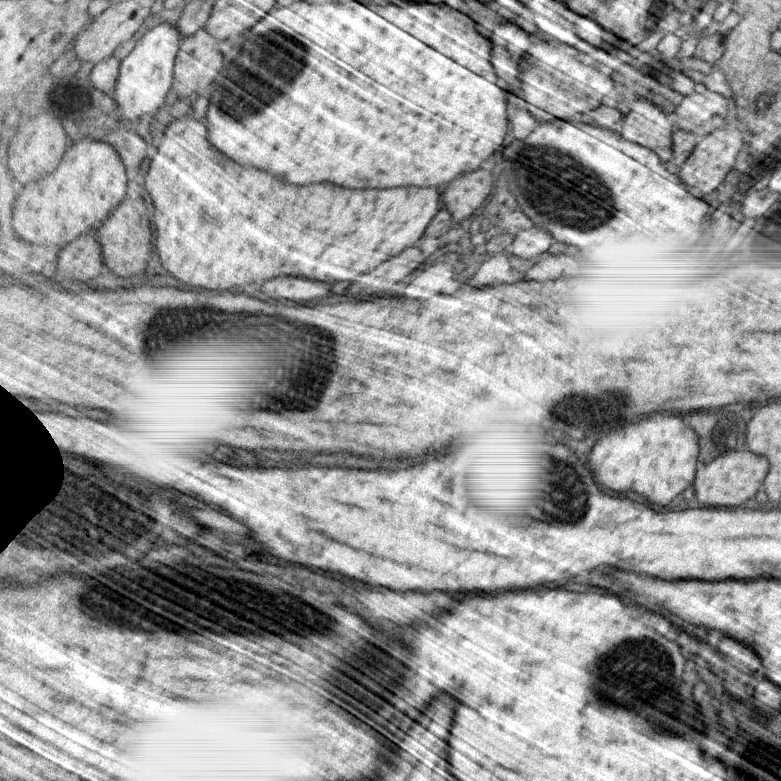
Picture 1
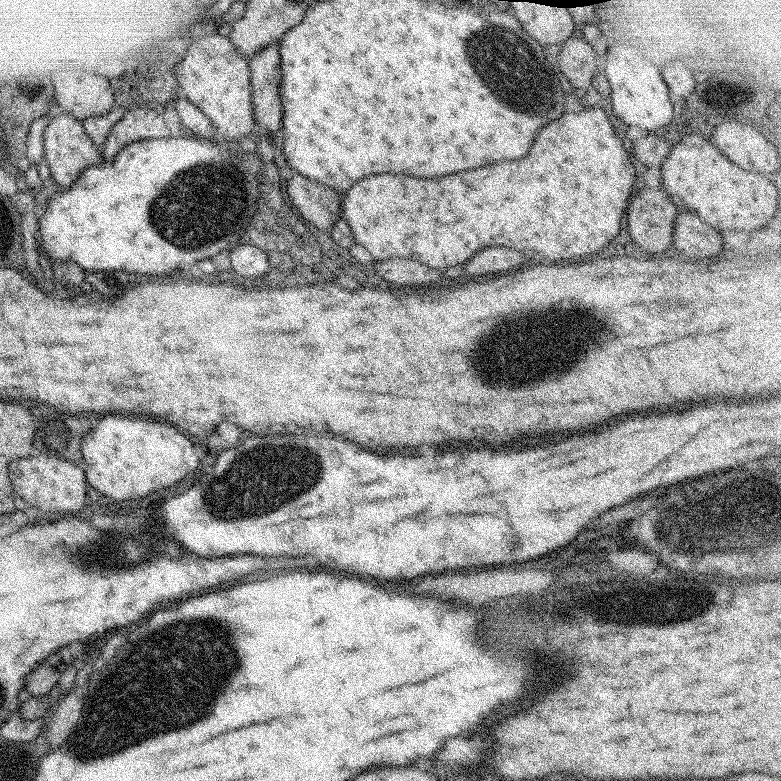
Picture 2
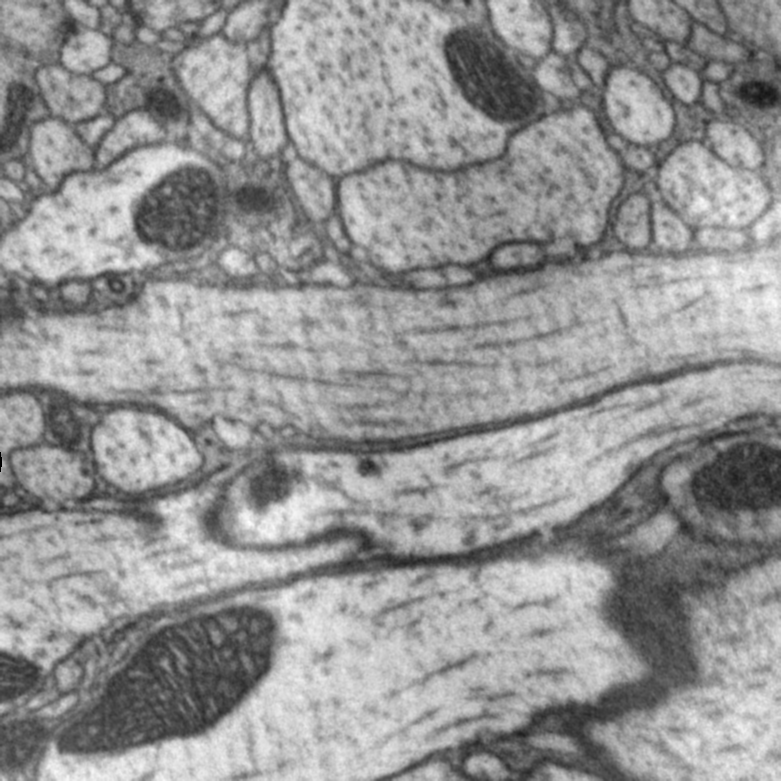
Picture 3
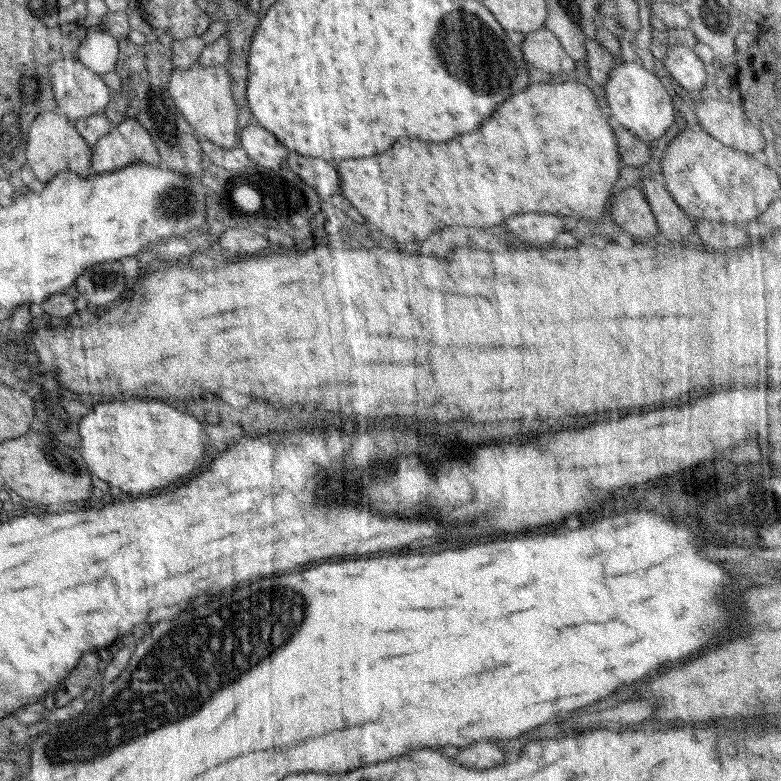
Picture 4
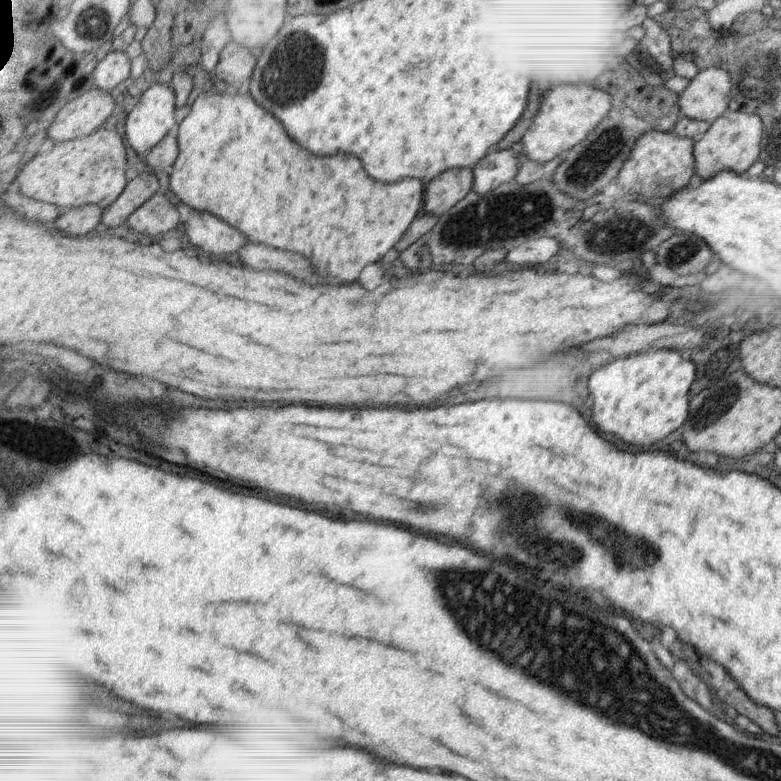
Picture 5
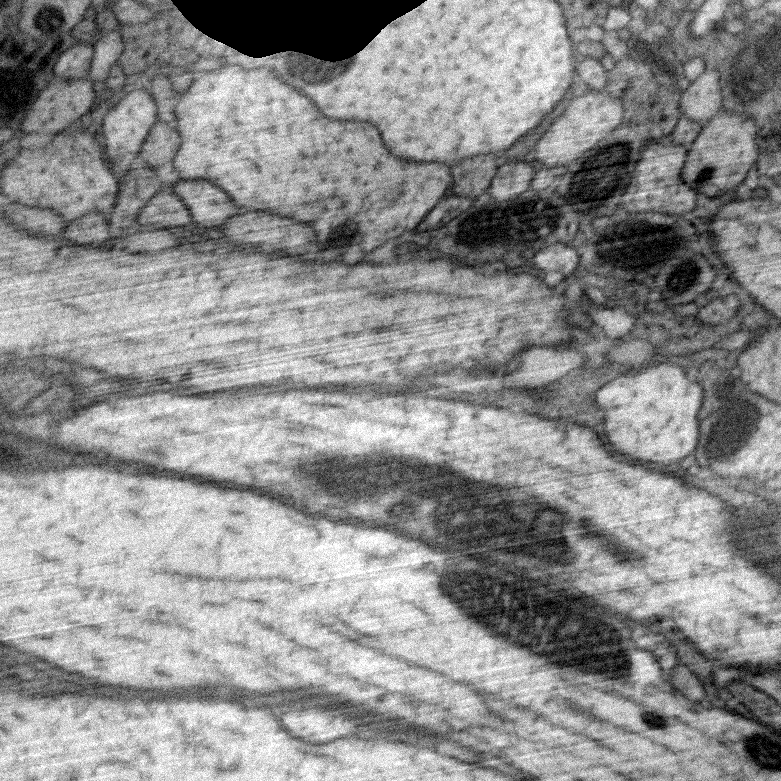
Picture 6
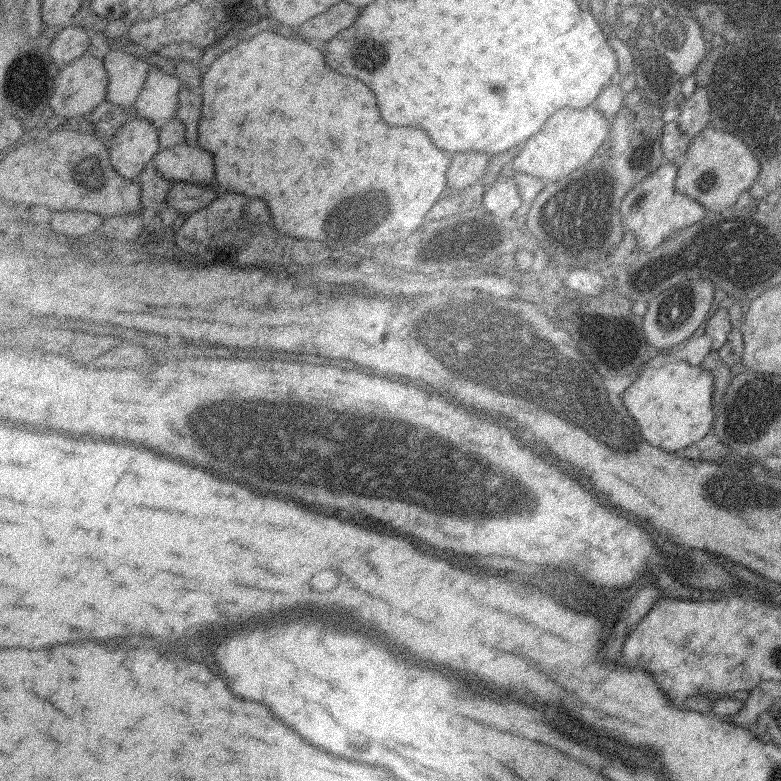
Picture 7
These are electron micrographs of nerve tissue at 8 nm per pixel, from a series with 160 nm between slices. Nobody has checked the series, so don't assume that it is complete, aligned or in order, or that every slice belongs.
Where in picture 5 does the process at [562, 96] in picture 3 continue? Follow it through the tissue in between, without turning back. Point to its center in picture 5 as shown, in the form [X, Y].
[234, 65]

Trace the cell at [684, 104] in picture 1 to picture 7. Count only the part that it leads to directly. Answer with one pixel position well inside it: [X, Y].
[694, 112]

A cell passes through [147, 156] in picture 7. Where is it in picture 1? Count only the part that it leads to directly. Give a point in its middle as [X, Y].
[144, 77]

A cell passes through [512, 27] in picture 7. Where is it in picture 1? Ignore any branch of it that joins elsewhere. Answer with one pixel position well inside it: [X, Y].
[402, 98]

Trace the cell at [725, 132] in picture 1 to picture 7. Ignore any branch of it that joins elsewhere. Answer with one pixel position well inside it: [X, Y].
[717, 168]

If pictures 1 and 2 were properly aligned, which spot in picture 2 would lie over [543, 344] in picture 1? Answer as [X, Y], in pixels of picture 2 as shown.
[243, 366]

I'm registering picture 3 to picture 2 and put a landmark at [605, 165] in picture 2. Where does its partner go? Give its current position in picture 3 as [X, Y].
[596, 173]

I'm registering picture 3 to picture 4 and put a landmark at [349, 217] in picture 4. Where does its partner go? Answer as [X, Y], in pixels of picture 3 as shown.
[341, 241]

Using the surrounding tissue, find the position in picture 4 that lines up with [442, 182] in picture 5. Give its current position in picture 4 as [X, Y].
[313, 160]

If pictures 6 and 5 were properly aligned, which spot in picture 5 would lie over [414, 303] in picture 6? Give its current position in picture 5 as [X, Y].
[398, 317]

